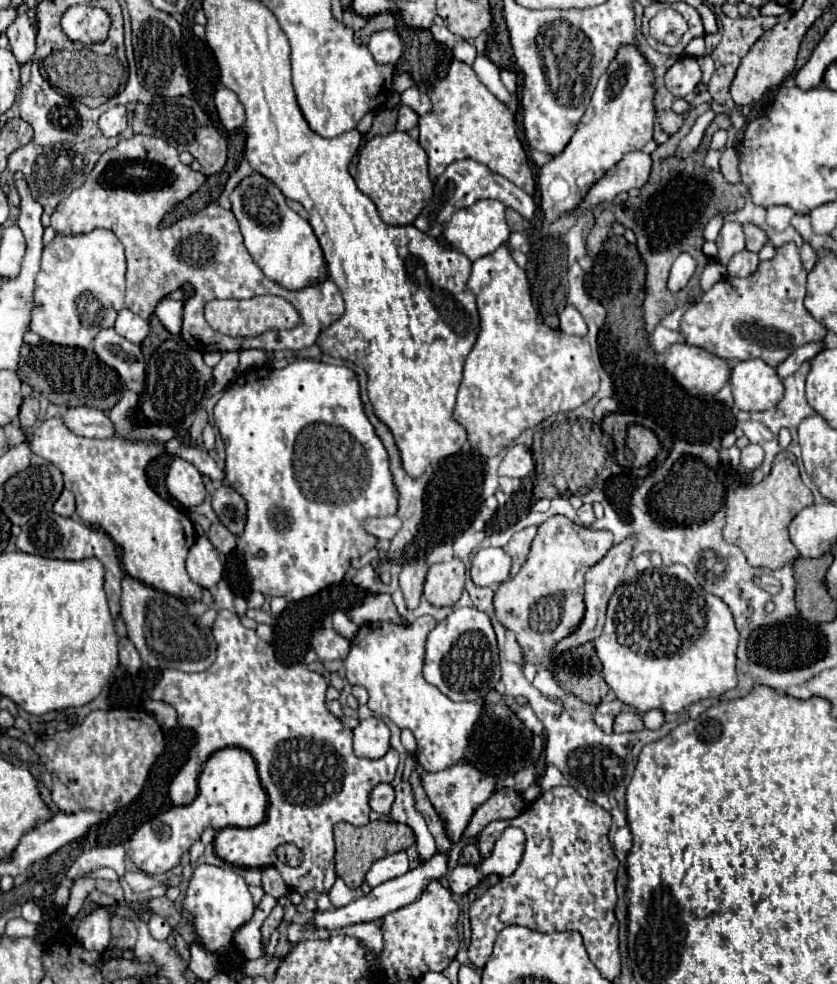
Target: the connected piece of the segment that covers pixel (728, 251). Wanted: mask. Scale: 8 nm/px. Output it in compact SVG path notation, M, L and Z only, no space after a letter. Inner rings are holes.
M724 222L720 234L718 234L718 262L720 264L728 264L728 260L744 250L744 232L742 232L742 224L740 222Z

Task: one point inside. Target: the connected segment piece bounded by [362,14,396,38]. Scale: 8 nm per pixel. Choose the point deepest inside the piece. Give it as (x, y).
(383, 21)

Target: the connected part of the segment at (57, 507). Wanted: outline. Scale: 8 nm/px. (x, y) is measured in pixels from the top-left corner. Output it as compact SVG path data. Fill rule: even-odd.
M62 490L60 498L54 504L54 512L60 516L72 516L74 514L74 494L70 490Z

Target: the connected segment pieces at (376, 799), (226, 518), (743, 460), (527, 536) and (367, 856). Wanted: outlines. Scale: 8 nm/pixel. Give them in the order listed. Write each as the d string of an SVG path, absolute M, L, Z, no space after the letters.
M376 784L370 792L370 808L380 814L390 814L390 804L394 802L394 788L390 784Z
M220 486L212 494L212 508L220 520L234 536L244 532L246 524L246 502L244 498L230 486Z
M748 444L746 448L742 448L742 456L740 456L740 466L746 470L756 470L760 468L764 460L764 450L758 444Z
M530 526L530 528L526 528L526 530L516 532L516 534L510 538L510 542L506 544L504 550L506 550L506 554L512 558L510 576L514 576L514 574L522 568L522 564L526 562L528 550L530 550L530 544L532 544L534 536L536 536L536 526Z
M374 820L364 826L352 826L348 822L340 822L334 828L334 840L336 840L336 874L350 888L360 888L366 872L376 860L394 852L402 852L414 844L414 832L406 824L394 824L384 820Z

